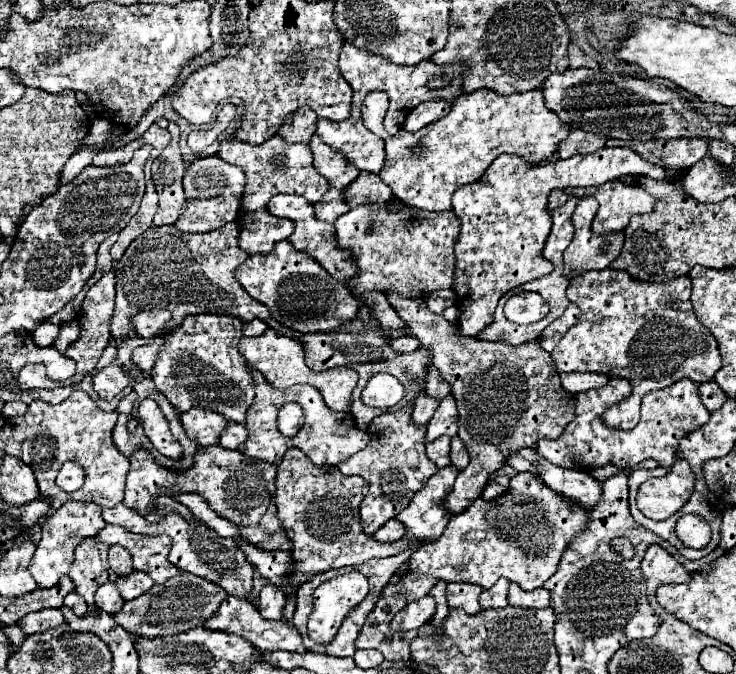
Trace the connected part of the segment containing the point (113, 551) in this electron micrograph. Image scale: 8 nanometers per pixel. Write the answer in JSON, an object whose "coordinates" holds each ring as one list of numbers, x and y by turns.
{"coordinates":[[112,545,108,549,108,567,118,577,128,577,134,571,130,553,124,547,120,547,120,545]]}

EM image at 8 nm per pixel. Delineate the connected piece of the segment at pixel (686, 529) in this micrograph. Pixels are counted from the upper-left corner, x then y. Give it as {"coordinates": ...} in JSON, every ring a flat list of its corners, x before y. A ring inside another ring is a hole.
{"coordinates":[[688,514,676,523,676,533,683,544,692,549,702,549,710,543,710,527,698,515]]}

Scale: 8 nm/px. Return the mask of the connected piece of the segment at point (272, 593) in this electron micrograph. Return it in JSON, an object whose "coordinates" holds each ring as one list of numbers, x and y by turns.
{"coordinates":[[266,583,260,591,260,615,264,615,264,619,280,619,282,611,284,611,284,603,286,603,286,593,272,585]]}

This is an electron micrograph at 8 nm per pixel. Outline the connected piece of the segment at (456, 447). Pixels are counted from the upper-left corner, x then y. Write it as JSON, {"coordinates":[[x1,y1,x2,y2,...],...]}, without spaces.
{"coordinates":[[458,435,452,437,452,453,450,453,450,457,452,457,452,465,456,469,464,469,468,465,468,461,470,461,468,451,466,451,466,447,464,447,464,443,462,443,462,439]]}

